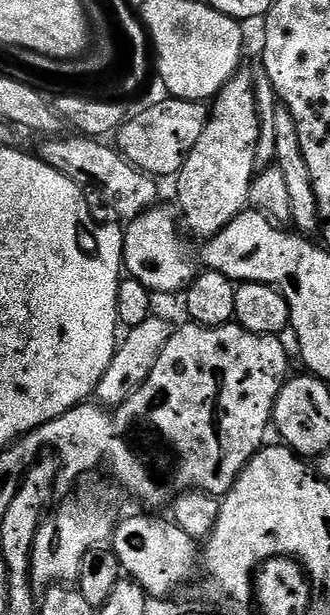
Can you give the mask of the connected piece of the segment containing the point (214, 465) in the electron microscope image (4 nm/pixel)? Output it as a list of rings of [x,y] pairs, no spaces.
[[[187,322],[187,325],[184,328],[176,327],[174,331],[172,331],[171,337],[169,338],[169,342],[165,342],[165,350],[161,350],[161,358],[157,358],[157,362],[153,366],[153,370],[149,374],[149,378],[143,385],[141,385],[133,395],[127,399],[123,404],[119,405],[118,408],[114,410],[108,410],[106,407],[100,406],[98,403],[95,402],[84,402],[75,408],[71,408],[65,414],[61,414],[61,418],[57,418],[53,422],[49,422],[48,424],[42,424],[39,429],[37,430],[38,435],[47,436],[47,440],[49,443],[52,444],[53,447],[56,448],[59,453],[57,453],[58,459],[61,461],[61,476],[62,479],[65,480],[75,480],[78,481],[80,478],[78,476],[83,476],[86,472],[91,472],[94,470],[95,467],[98,466],[99,463],[104,460],[105,463],[109,464],[113,471],[115,471],[116,476],[119,478],[120,482],[124,484],[125,487],[128,488],[129,491],[132,492],[133,495],[136,496],[139,500],[144,500],[147,504],[152,504],[153,507],[159,508],[162,504],[170,505],[172,501],[174,501],[176,496],[181,496],[185,492],[190,492],[192,490],[197,492],[208,492],[209,495],[214,496],[216,498],[222,498],[226,496],[228,490],[235,485],[235,479],[240,476],[243,472],[243,467],[247,465],[249,461],[253,459],[256,452],[259,451],[260,448],[264,447],[265,441],[263,440],[267,436],[267,428],[268,432],[269,429],[272,427],[273,424],[273,417],[275,415],[275,400],[279,396],[279,391],[283,388],[284,384],[287,383],[289,379],[289,371],[287,372],[287,348],[285,345],[282,344],[282,339],[279,336],[262,336],[261,334],[253,334],[249,330],[245,330],[241,327],[241,325],[236,324],[234,322],[229,324],[223,324],[219,328],[206,328],[205,326],[201,326],[200,324],[196,324],[194,322]]]

